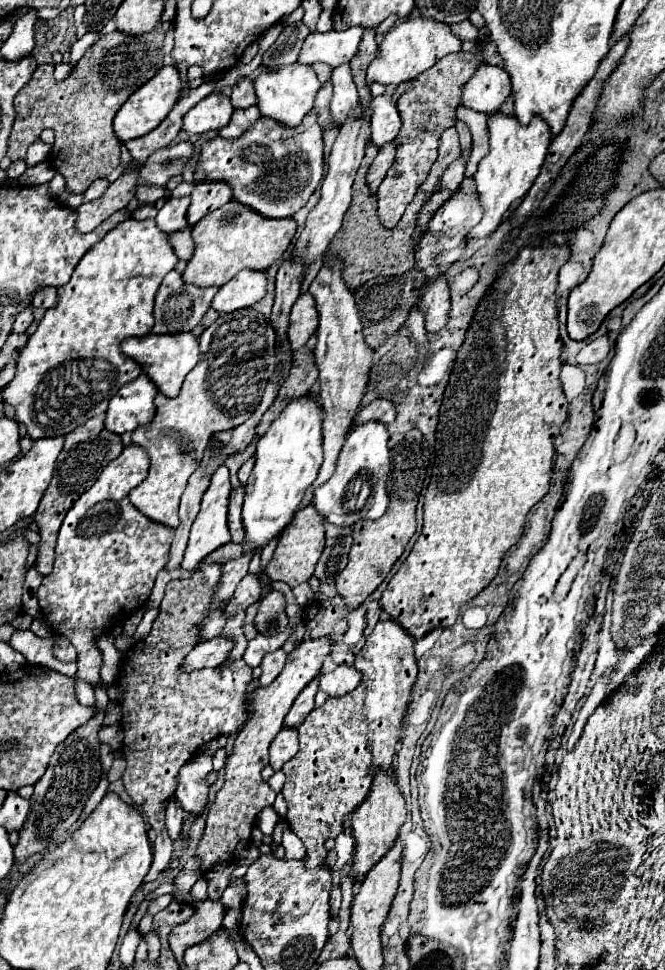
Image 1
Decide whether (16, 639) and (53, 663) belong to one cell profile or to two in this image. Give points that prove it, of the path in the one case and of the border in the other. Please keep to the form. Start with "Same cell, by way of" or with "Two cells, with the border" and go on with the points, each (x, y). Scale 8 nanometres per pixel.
Same cell, by way of (44, 647)

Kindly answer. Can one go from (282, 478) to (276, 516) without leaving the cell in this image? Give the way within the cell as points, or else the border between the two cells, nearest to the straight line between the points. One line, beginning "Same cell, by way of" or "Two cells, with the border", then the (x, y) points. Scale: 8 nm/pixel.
Same cell, by way of (278, 497)

